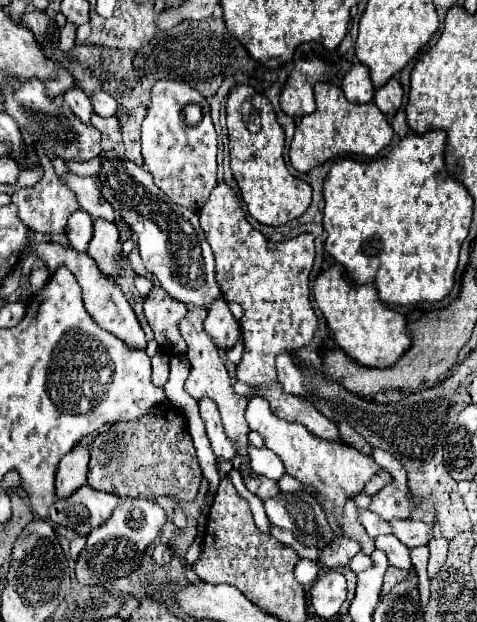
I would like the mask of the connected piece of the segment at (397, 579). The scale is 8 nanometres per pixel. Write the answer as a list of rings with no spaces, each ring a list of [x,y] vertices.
[[[388,567],[388,571],[386,571],[386,575],[384,575],[384,585],[382,585],[382,593],[380,593],[380,601],[392,591],[392,587],[394,585],[398,585],[398,583],[402,583],[402,581],[406,581],[406,577],[408,579],[414,579],[416,577],[416,571],[412,569],[412,571],[402,571],[402,569],[396,569],[396,567]]]

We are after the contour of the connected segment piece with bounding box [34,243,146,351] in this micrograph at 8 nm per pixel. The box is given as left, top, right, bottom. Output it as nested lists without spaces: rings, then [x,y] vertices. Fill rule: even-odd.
[[[38,243],[38,245],[34,247],[34,253],[36,253],[40,259],[44,259],[46,267],[48,267],[50,271],[66,265],[66,267],[74,273],[74,277],[78,279],[78,283],[80,283],[80,287],[82,287],[82,297],[84,297],[86,309],[88,309],[88,313],[92,315],[92,319],[94,319],[102,329],[106,329],[106,331],[110,331],[112,335],[116,335],[118,339],[122,339],[122,341],[124,341],[130,349],[134,349],[134,351],[144,351],[144,349],[146,349],[146,335],[144,335],[144,331],[142,331],[142,327],[140,327],[140,323],[138,323],[138,319],[136,319],[136,313],[132,311],[128,299],[124,297],[120,285],[118,285],[116,281],[110,281],[110,277],[106,277],[106,275],[98,269],[96,261],[92,261],[92,257],[90,257],[88,253],[80,253],[80,251],[72,249],[72,247],[60,245],[60,243]]]

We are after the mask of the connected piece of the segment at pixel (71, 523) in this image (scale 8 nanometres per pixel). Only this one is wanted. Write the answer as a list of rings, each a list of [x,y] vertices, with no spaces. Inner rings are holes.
[[[88,485],[80,487],[64,501],[54,501],[50,507],[50,519],[80,535],[88,535],[92,529],[104,525],[118,505],[118,495],[106,491],[94,491]]]

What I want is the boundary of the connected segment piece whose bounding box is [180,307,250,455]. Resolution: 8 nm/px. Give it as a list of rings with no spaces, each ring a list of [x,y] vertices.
[[[192,307],[188,311],[188,315],[184,317],[184,321],[180,321],[180,333],[184,337],[184,341],[188,343],[188,351],[186,351],[186,357],[192,365],[192,371],[190,371],[190,377],[186,381],[186,393],[190,397],[194,397],[196,401],[208,397],[216,403],[218,411],[220,411],[220,417],[222,417],[222,423],[224,423],[224,433],[226,437],[236,445],[236,455],[246,455],[248,453],[248,447],[250,447],[250,441],[248,441],[248,423],[244,419],[244,411],[246,411],[246,405],[248,405],[248,399],[238,395],[234,389],[232,389],[232,383],[230,383],[230,377],[228,377],[228,371],[224,367],[224,361],[220,359],[218,355],[218,349],[216,345],[212,345],[212,339],[204,333],[202,329],[202,323],[206,319],[206,309],[196,309]]]

